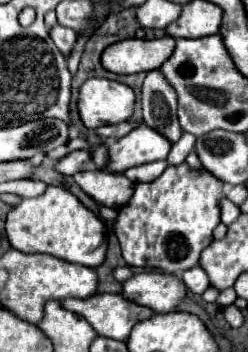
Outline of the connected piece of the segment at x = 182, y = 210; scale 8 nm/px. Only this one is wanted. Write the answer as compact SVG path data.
M186 163L178 167L166 167L166 171L152 183L138 183L132 199L118 211L118 221L114 223L114 231L122 245L122 257L130 267L146 267L160 269L164 273L186 271L198 265L200 253L204 247L212 243L212 231L220 223L220 199L224 197L222 183L212 179L208 171L200 173L190 169Z

